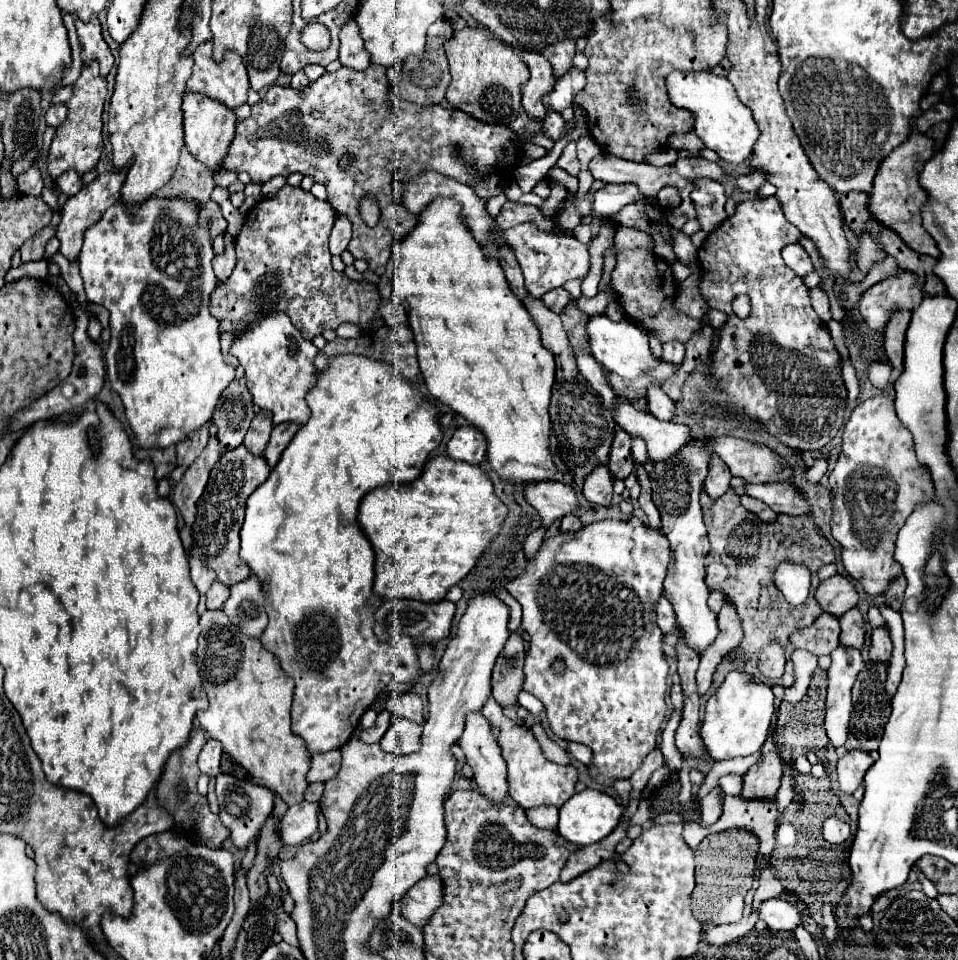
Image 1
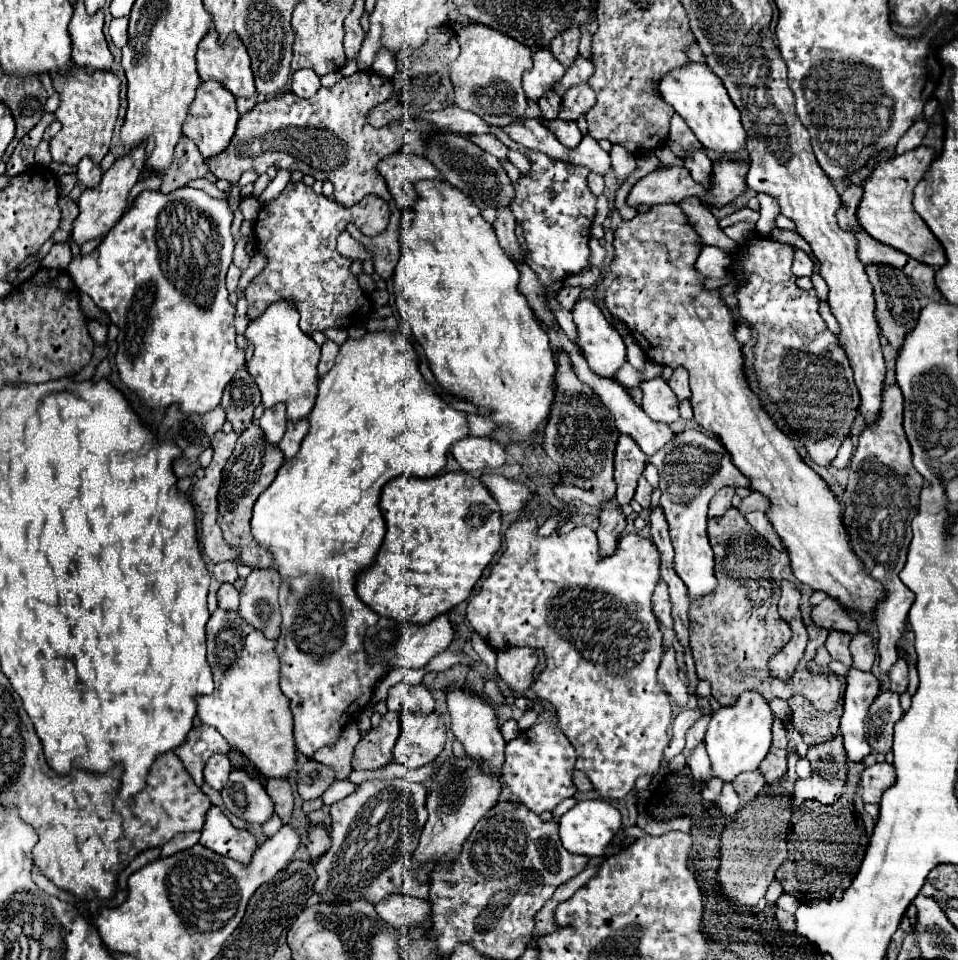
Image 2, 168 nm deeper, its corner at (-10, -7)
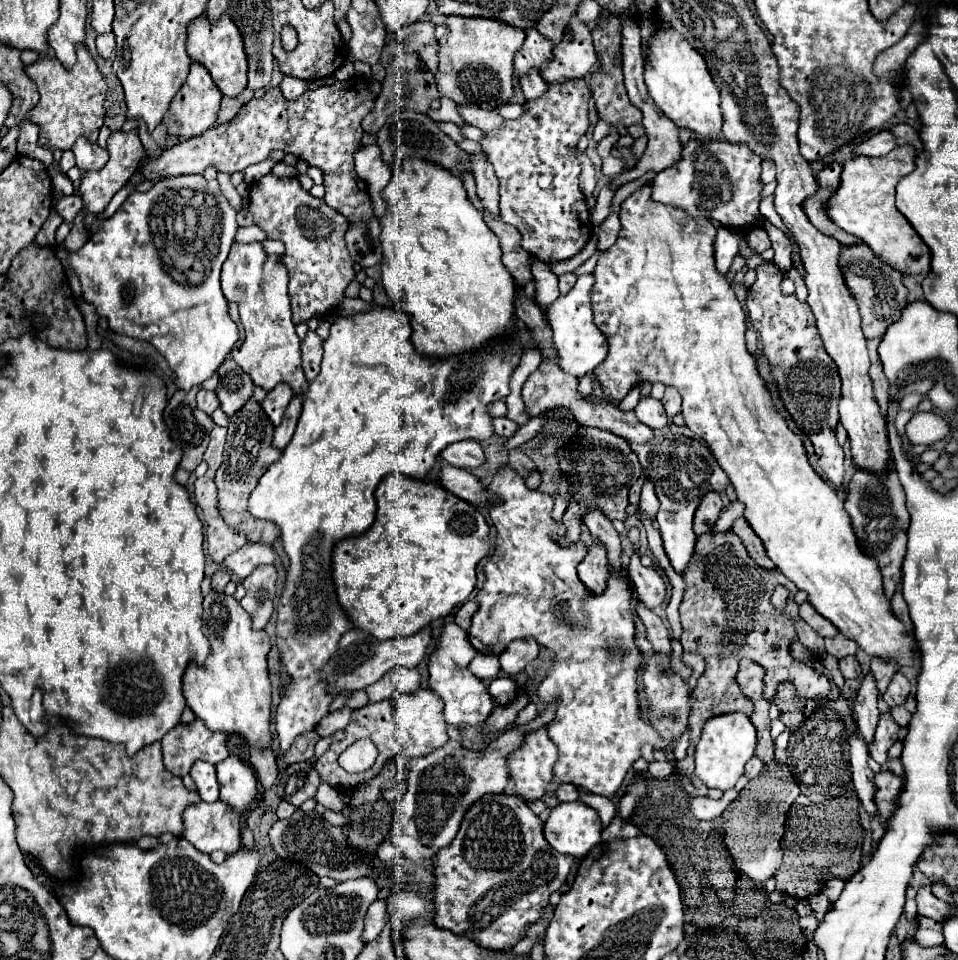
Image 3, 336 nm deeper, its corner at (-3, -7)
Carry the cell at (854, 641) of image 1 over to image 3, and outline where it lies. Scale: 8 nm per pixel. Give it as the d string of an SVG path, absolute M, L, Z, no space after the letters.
M845 656L839 660L839 670L843 674L843 678L857 678L861 674L861 666L857 662L857 658L853 656Z

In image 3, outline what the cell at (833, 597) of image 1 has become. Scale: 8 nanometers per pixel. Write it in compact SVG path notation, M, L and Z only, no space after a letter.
M803 602L803 604L799 606L799 616L801 616L817 634L821 634L823 638L831 638L831 636L839 634L839 630L837 630L827 618L823 618L809 602Z

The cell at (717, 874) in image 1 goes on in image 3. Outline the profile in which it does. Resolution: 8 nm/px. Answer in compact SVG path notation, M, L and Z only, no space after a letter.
M773 760L771 764L763 766L757 778L749 780L749 784L723 812L727 850L731 852L735 866L759 884L763 884L769 876L773 876L781 866L783 852L779 842L785 832L787 810L791 808L797 796L799 796L799 786L793 780L789 766Z

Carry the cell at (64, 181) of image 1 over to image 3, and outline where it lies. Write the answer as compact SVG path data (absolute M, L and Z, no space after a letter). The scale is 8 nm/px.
M79 138L75 142L75 146L71 148L71 152L75 154L75 160L77 160L77 166L83 170L83 172L89 172L89 170L99 170L107 164L109 160L109 154L105 148L101 148L99 144L93 144L89 142L87 138Z

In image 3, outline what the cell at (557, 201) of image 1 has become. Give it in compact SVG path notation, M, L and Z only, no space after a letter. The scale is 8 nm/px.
M571 78L563 84L549 84L547 92L539 100L527 100L523 104L525 112L521 118L505 120L497 132L485 132L479 142L489 162L495 166L495 174L499 178L501 218L521 232L521 246L545 264L555 264L559 260L575 256L591 236L589 210L585 206L585 196L579 190L581 162L575 156L579 138L585 136L591 126L589 98L591 90L583 78Z

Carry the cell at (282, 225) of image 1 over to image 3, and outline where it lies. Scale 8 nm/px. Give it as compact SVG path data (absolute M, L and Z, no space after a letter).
M267 174L257 182L249 184L249 212L255 216L255 224L261 226L269 238L281 240L287 248L285 256L281 258L289 270L289 300L293 312L293 324L307 322L313 316L323 316L331 308L339 306L343 300L343 292L347 284L355 278L353 258L345 246L345 230L349 226L345 216L339 216L333 208L329 208L323 200L313 198L307 190L301 188L297 178L279 178L275 174Z

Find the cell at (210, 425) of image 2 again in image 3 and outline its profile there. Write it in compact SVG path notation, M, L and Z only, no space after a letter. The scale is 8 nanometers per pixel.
M199 388L199 394L197 394L197 408L207 412L209 416L213 414L215 408L219 408L219 404L215 404L217 400L217 394L211 392L211 390L205 390L205 388Z

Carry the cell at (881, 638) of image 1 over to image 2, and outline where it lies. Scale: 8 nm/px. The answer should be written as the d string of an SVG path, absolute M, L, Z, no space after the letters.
M904 658L896 660L896 664L890 668L888 678L890 678L890 690L894 690L898 694L902 694L906 690L906 686L908 686L908 664Z

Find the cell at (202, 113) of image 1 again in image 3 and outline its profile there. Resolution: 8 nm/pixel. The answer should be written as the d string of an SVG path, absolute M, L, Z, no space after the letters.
M193 62L183 88L179 90L179 94L175 94L175 98L171 100L169 110L163 116L163 124L167 126L167 132L171 136L177 136L179 140L187 140L187 138L203 134L207 128L211 128L215 124L221 96L223 94L219 92L215 82L211 80L211 74L207 72L207 68L203 64Z

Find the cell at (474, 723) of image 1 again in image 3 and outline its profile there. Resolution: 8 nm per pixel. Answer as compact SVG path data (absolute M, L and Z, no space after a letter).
M455 622L445 624L443 632L437 640L437 648L429 656L427 668L429 668L429 688L435 690L441 696L441 700L445 702L443 714L445 714L447 724L461 726L461 722L465 722L467 726L473 726L473 728L481 726L495 706L483 680L479 680L477 676L473 676L469 672L469 662L475 656L477 656L477 652L471 646L471 642L467 640L467 632L463 628L459 628Z

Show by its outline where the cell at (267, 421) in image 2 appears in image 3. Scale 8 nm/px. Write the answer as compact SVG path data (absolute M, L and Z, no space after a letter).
M277 384L269 394L267 398L263 400L263 410L267 412L267 416L271 418L271 422L277 426L285 414L285 408L287 404L291 402L293 398L293 390L287 386L287 384Z

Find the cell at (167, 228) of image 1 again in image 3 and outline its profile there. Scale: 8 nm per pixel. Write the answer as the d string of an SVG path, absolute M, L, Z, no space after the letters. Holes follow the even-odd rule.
M183 174L183 176L173 176L173 178L159 180L157 184L153 184L153 188L149 192L131 192L127 196L127 200L121 204L121 208L109 220L101 222L97 232L93 232L89 236L89 240L85 242L85 246L81 250L77 250L75 254L61 254L61 248L57 248L57 256L61 258L63 266L67 270L73 270L79 276L79 282L81 282L81 288L83 288L83 298L97 308L99 316L107 316L111 330L117 332L117 334L127 334L131 338L151 342L165 356L171 370L175 372L175 376L177 376L175 386L179 390L185 390L185 392L191 390L193 386L201 386L207 378L211 378L217 372L219 364L225 360L225 356L239 342L239 328L229 316L229 302L225 300L225 296L221 292L221 284L219 284L219 274L221 274L223 260L227 258L227 252L229 252L229 248L235 240L235 234L237 234L237 228L239 228L237 222L235 222L235 216L237 216L237 210L221 194L217 180L205 180L201 174ZM185 272L203 272L203 280L189 282L185 278Z

